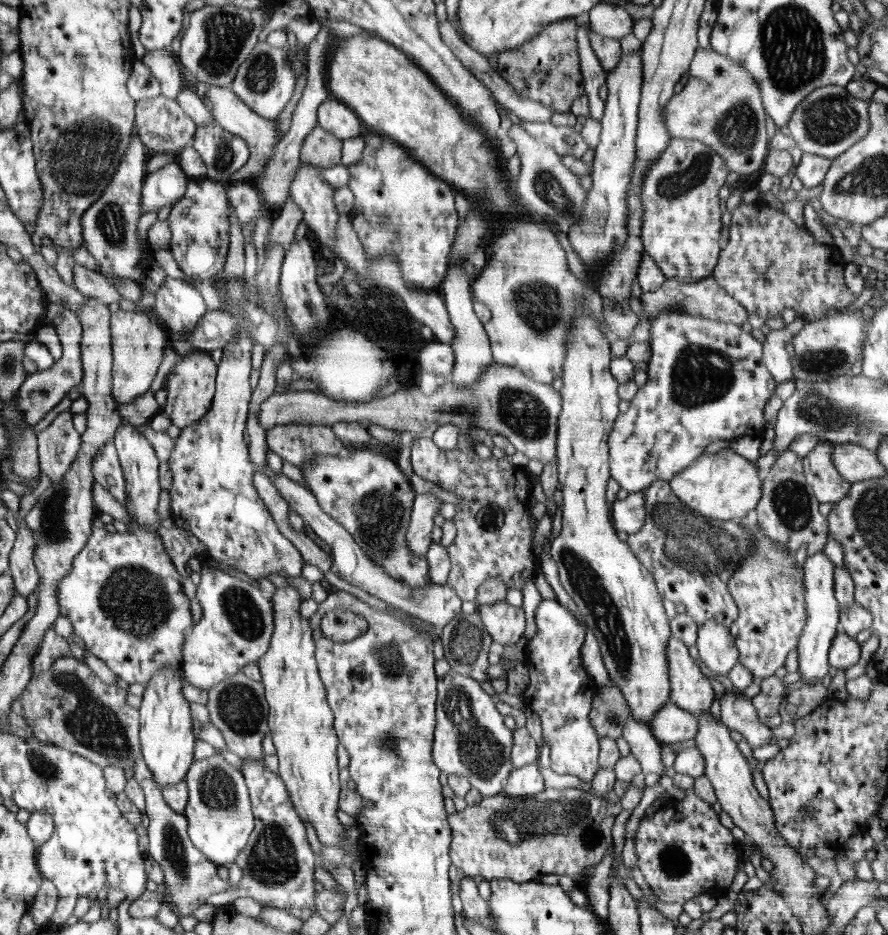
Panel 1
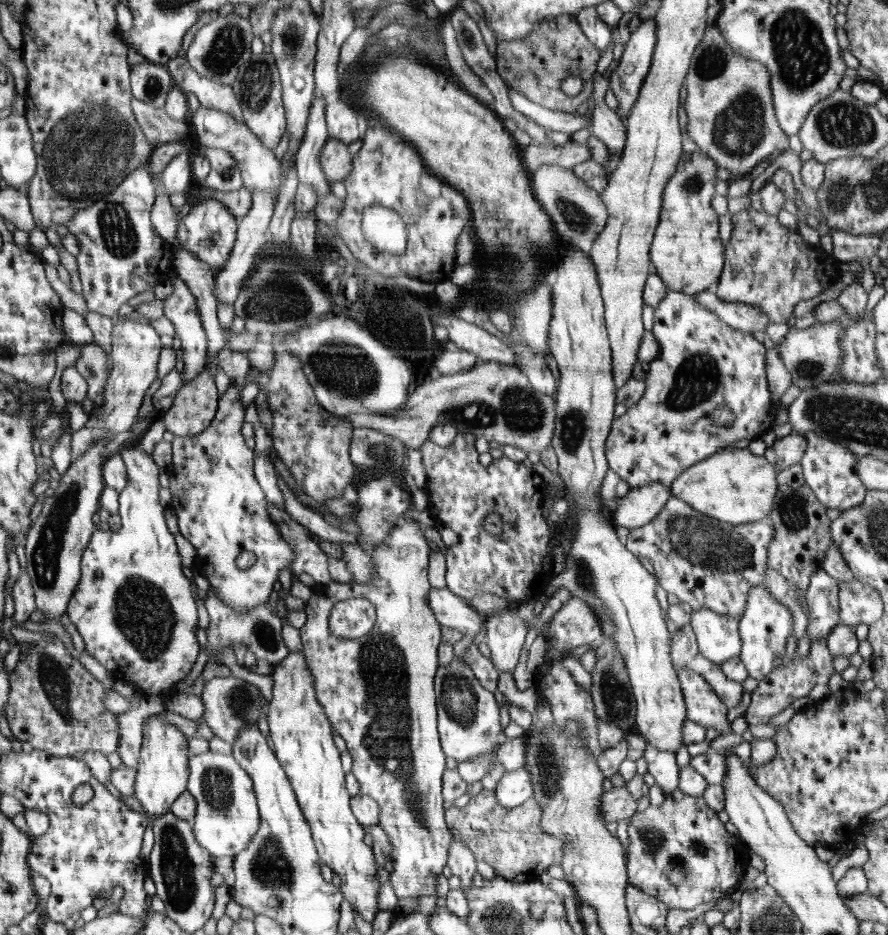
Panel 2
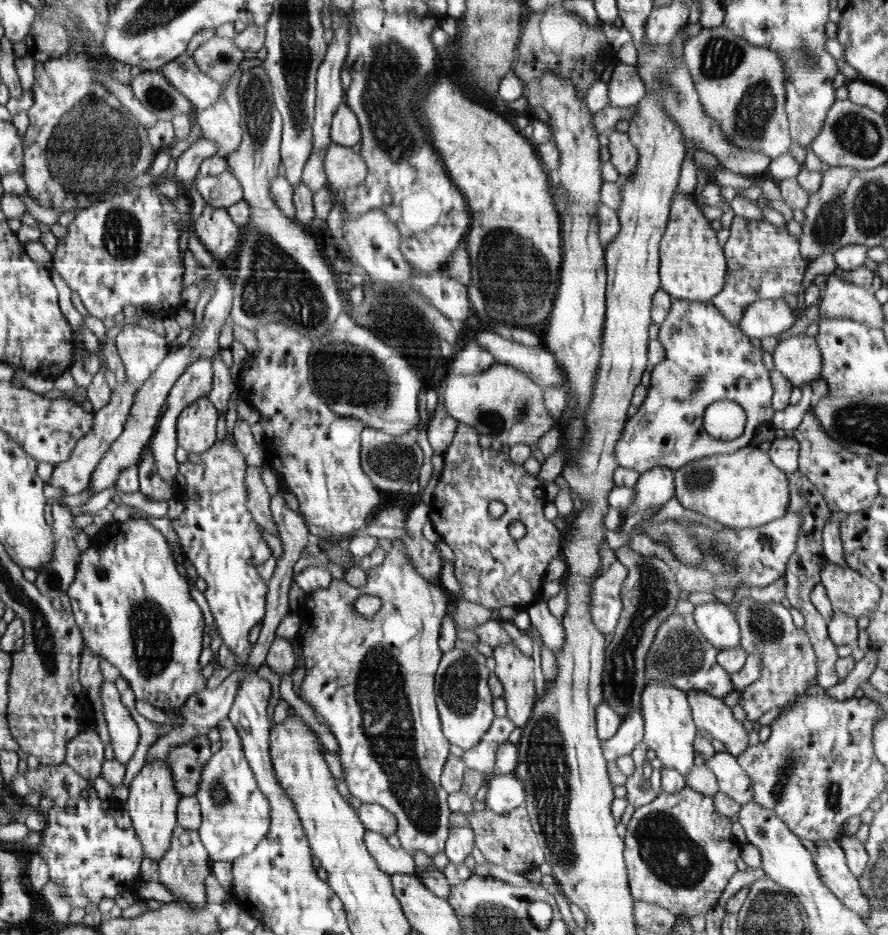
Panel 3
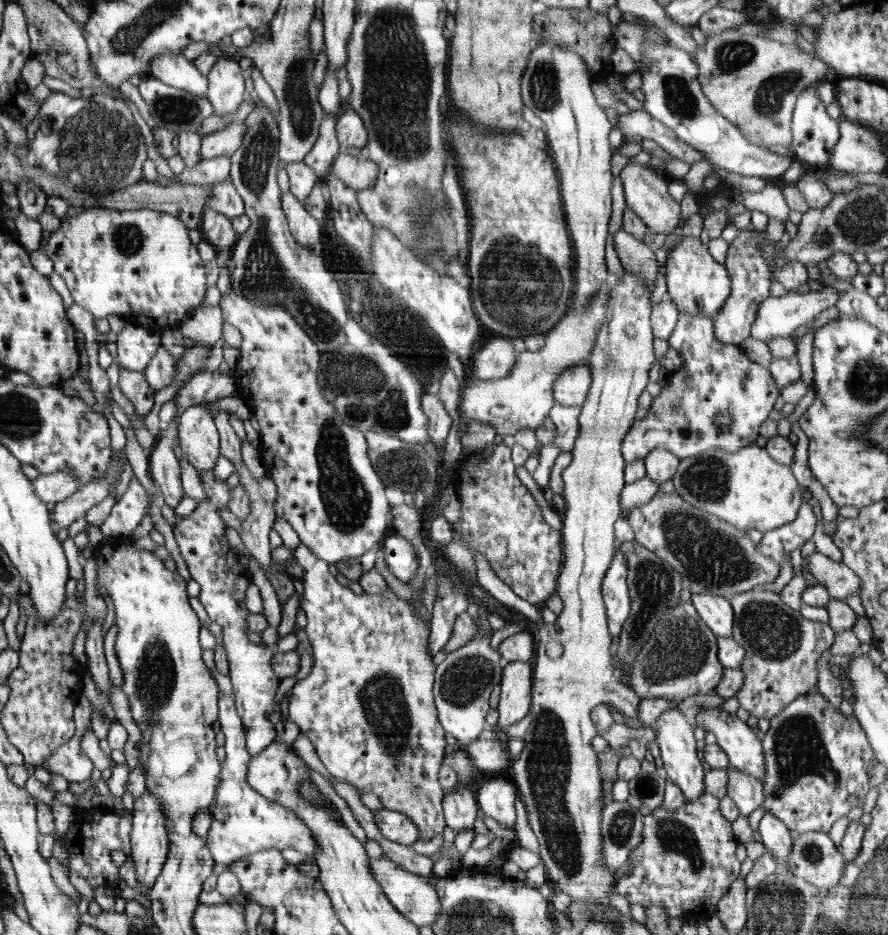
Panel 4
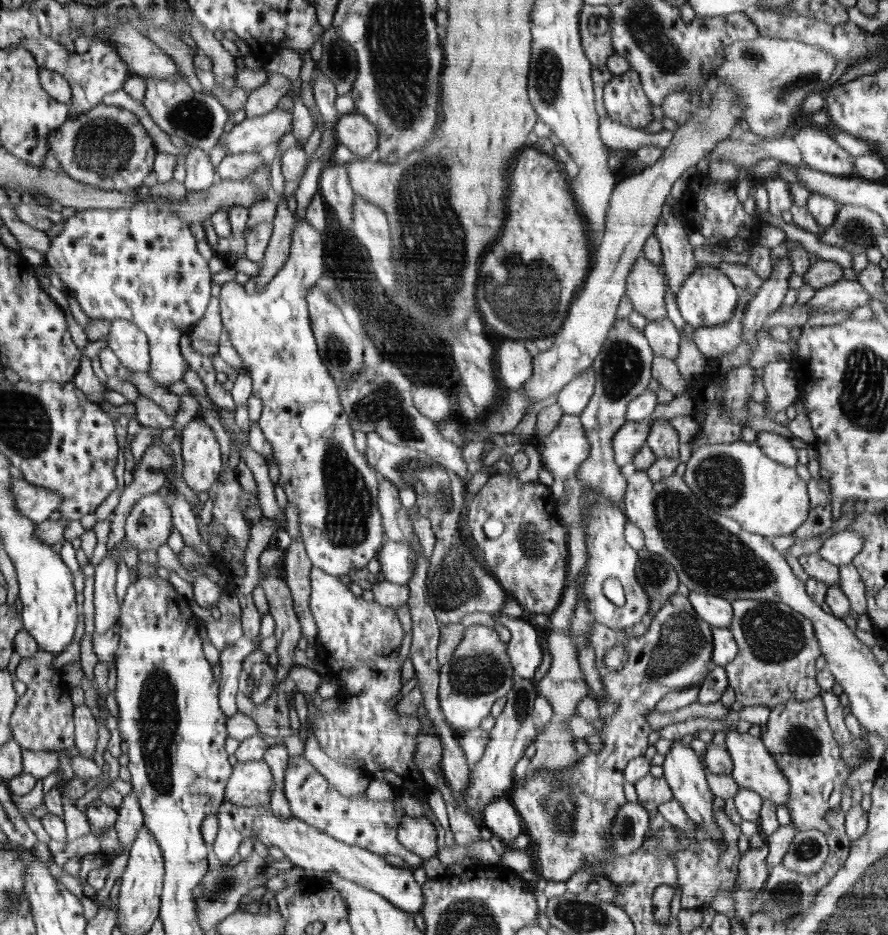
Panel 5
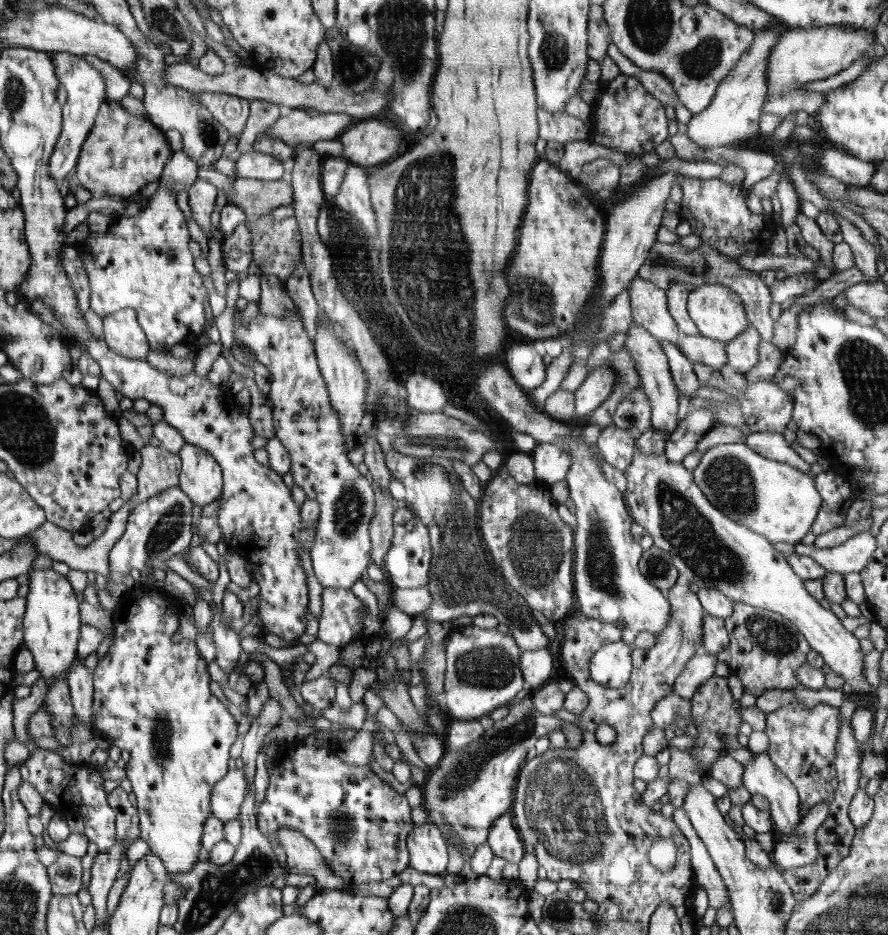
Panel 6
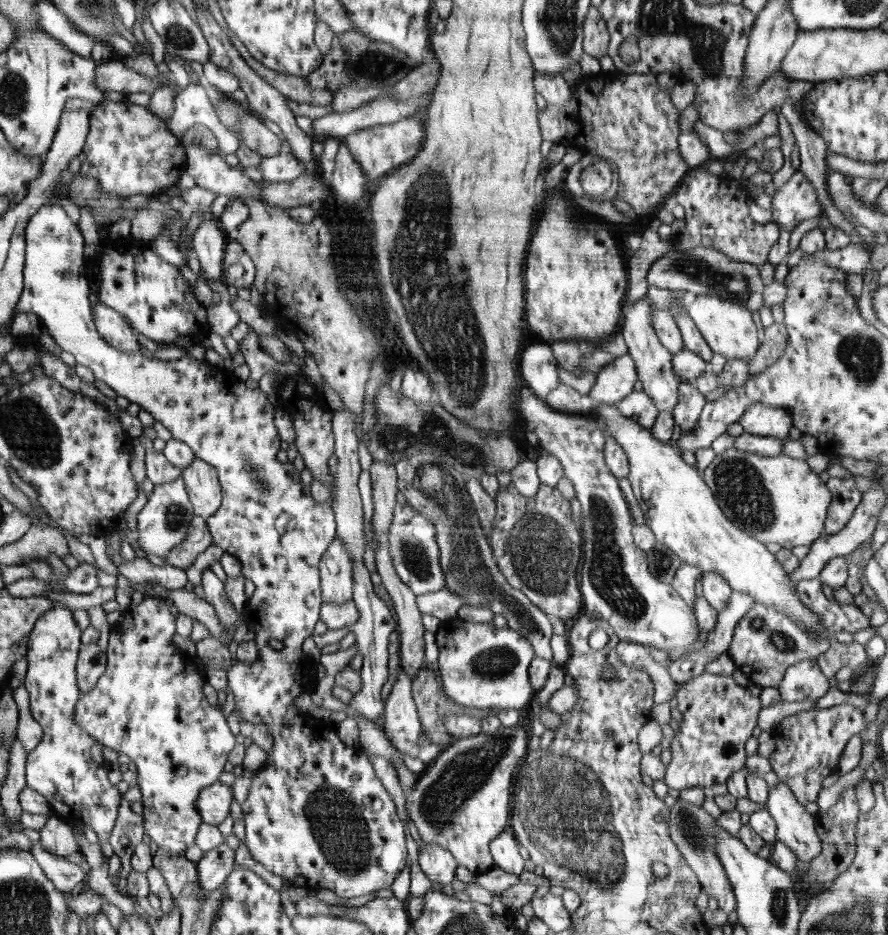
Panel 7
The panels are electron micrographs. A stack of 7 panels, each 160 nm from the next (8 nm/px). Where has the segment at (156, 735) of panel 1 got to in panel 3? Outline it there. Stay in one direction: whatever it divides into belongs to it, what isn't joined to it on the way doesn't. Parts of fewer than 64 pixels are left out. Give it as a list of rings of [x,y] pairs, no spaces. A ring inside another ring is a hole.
[[[166,758],[148,761],[129,784],[129,797],[125,806],[128,807],[128,812],[131,812],[132,822],[150,860],[163,859],[171,846],[173,832],[177,826],[179,797],[173,770]]]

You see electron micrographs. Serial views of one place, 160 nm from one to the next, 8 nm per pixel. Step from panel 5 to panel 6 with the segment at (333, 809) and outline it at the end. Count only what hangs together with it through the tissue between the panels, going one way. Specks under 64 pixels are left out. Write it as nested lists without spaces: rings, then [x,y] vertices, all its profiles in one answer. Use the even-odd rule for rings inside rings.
[[[303,741],[281,746],[281,753],[275,760],[276,770],[269,776],[266,796],[256,809],[258,828],[268,842],[269,834],[280,845],[277,835],[280,827],[302,832],[317,846],[333,873],[344,877],[348,886],[388,880],[409,865],[406,839],[414,826],[411,806],[403,794],[382,783],[382,779],[370,767],[342,762],[336,756],[338,749],[337,743],[331,747],[318,748],[308,746]]]

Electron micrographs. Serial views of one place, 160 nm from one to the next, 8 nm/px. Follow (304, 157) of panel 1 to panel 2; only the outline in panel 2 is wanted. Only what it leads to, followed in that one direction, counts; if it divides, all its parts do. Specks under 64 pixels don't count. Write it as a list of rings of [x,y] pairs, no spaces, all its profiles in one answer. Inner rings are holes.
[[[328,137],[321,150],[320,164],[330,184],[344,182],[351,175],[353,165],[351,151],[343,141]]]

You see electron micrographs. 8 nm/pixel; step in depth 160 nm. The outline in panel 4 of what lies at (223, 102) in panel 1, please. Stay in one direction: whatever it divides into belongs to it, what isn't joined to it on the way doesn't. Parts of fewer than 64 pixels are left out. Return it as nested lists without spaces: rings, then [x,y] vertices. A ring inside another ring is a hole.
[[[180,53],[156,55],[145,75],[155,76],[163,83],[175,89],[181,88],[194,96],[207,96],[210,83],[207,75],[199,71],[194,61],[186,59]]]

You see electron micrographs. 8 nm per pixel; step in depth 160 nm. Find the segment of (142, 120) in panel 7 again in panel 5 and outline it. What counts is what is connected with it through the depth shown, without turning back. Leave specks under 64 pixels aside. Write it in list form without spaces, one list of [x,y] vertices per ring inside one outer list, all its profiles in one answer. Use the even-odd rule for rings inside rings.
[[[100,103],[84,116],[67,120],[51,132],[51,147],[63,171],[74,180],[102,190],[138,189],[153,169],[157,149],[134,112]]]

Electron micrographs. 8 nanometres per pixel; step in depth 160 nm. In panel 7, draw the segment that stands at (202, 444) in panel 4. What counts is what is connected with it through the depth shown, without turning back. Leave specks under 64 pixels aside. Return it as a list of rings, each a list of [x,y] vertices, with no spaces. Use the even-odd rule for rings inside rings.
[[[196,457],[183,470],[182,479],[186,482],[195,516],[208,520],[223,506],[223,492],[220,492],[222,482],[219,481],[218,469],[214,466]]]

